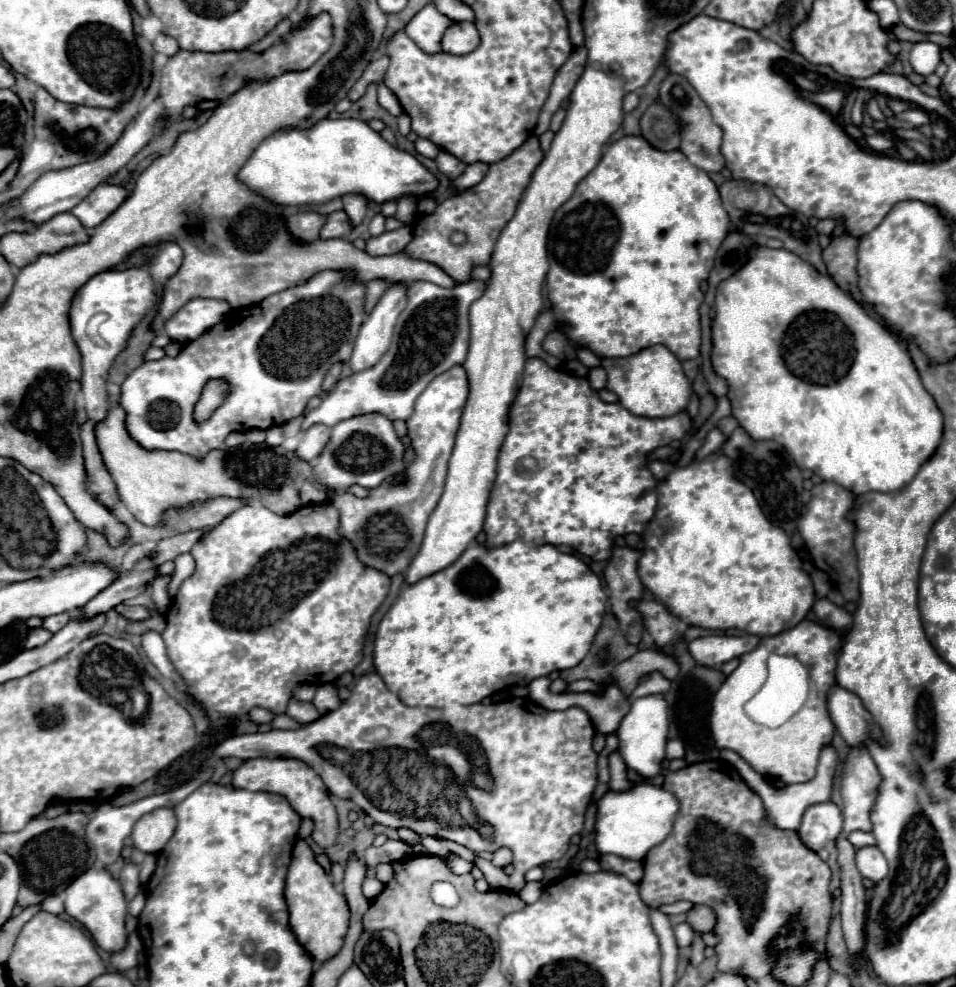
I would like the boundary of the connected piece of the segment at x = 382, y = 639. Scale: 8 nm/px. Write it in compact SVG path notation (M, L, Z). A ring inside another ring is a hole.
M516 540L512 544L492 548L492 550L486 546L480 546L480 544L472 544L470 548L466 548L466 552L452 566L448 566L448 568L428 576L428 578L422 578L414 586L402 588L398 602L386 612L386 616L382 618L382 622L378 626L376 640L374 640L374 668L384 678L388 690L392 690L408 706L444 708L448 704L476 704L476 702L482 702L484 698L488 698L496 690L504 690L508 686L526 686L530 680L534 680L538 676L548 676L554 670L566 670L566 668L576 666L590 650L592 638L602 622L606 602L608 602L608 598L602 590L598 576L582 560L578 560L572 554L562 554L550 544L536 546L536 544L526 544L526 542ZM466 570L480 570L476 574L476 576L480 576L480 578L476 578L476 592L468 590L462 582L462 576L466 574Z

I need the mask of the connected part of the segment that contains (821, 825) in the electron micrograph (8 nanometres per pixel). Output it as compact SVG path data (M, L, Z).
M824 802L810 806L802 818L802 826L798 830L802 842L820 852L828 844L836 842L842 832L842 814L834 802Z

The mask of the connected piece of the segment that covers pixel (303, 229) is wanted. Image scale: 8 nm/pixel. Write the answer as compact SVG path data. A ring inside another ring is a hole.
M300 212L300 214L290 216L286 222L288 222L288 230L296 238L310 242L310 240L316 240L318 238L320 226L324 224L324 216L314 214L314 212Z

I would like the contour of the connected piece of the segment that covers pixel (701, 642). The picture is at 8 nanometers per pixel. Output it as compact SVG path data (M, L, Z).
M754 634L706 636L690 644L690 654L702 666L718 666L746 652L752 652L758 646L758 642L760 642L760 636L754 636Z

